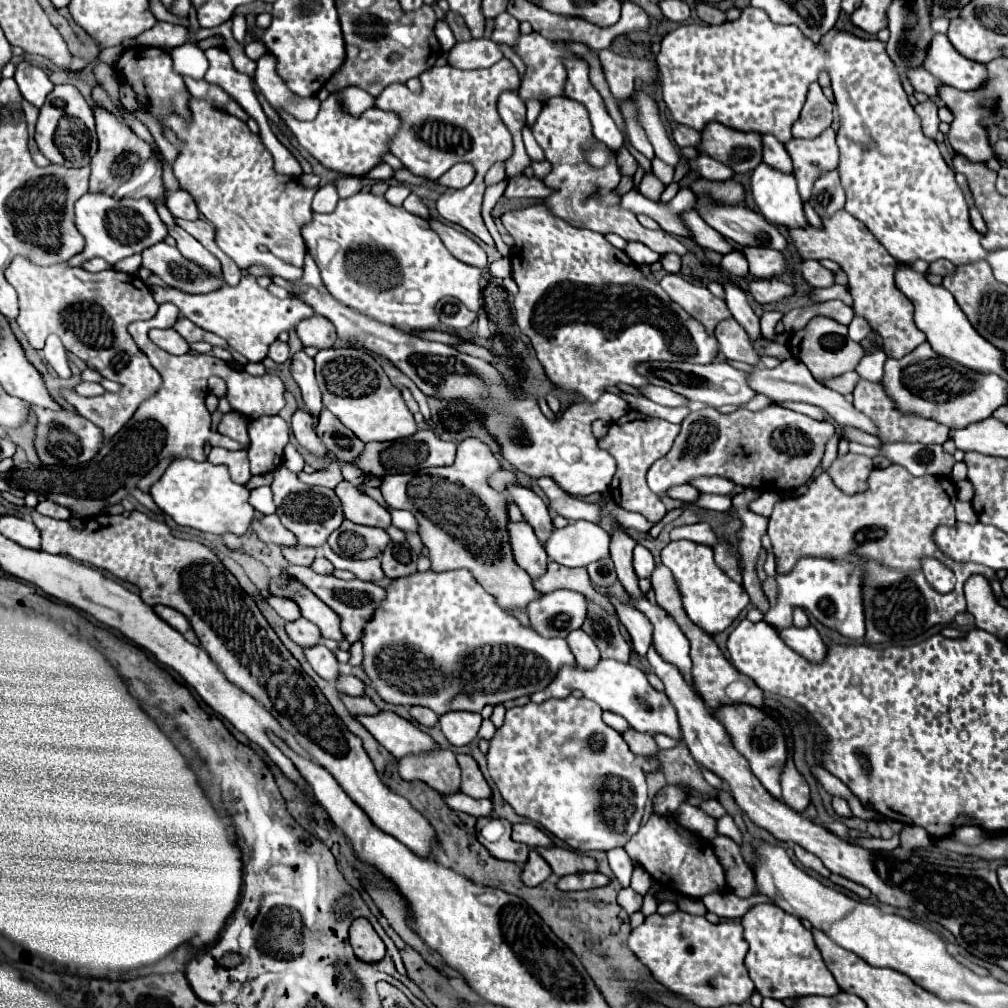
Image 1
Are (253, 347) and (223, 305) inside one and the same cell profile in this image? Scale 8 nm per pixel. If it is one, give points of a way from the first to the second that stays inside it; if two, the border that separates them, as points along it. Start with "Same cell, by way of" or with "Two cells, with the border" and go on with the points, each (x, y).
Same cell, by way of (252, 349), (227, 322)

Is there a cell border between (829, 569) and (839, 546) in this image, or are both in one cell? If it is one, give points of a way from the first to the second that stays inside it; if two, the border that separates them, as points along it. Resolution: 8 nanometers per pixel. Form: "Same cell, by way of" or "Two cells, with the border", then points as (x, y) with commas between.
Two cells, with the border (777, 575), (787, 574), (795, 566), (795, 563), (804, 556), (852, 561), (860, 565), (861, 569), (865, 570), (863, 603), (866, 633), (864, 641)

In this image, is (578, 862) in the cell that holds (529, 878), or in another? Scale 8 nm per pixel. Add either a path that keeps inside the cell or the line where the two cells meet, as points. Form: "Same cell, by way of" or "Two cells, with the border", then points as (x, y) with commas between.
Two cells, with the border (536, 849), (536, 852), (538, 852), (538, 854), (540, 854), (540, 856), (550, 865), (554, 878)

